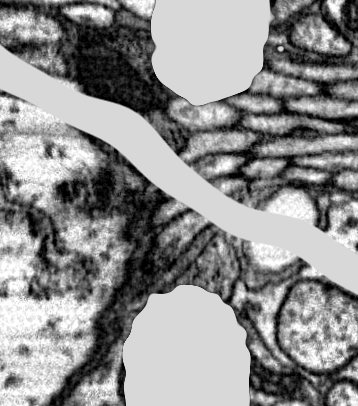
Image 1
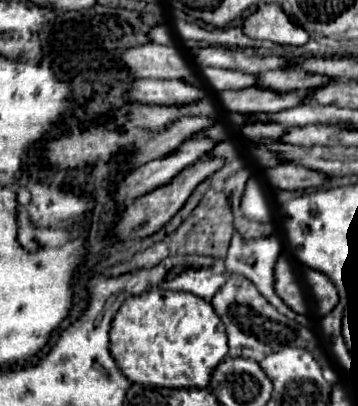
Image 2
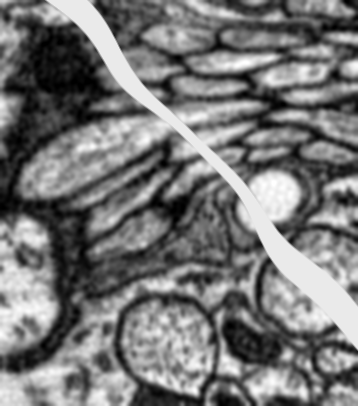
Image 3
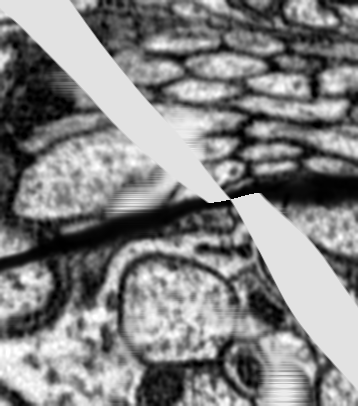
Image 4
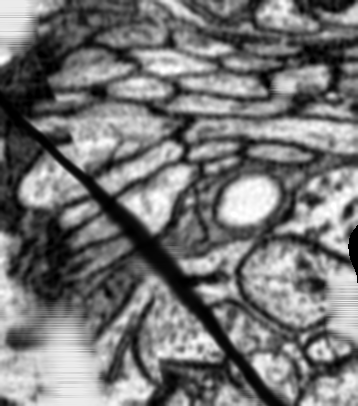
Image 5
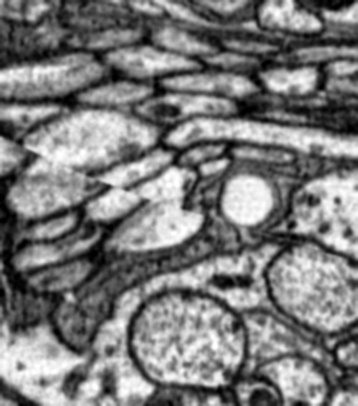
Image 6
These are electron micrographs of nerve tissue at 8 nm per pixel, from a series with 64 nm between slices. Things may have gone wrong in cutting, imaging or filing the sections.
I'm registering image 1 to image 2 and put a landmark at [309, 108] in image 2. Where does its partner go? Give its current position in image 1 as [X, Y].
[357, 116]

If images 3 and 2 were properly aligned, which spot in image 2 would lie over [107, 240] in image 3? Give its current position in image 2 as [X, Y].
[111, 228]

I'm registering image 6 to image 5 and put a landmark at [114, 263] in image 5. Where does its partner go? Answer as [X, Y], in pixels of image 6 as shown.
[101, 273]

